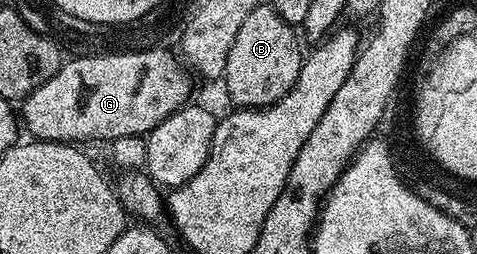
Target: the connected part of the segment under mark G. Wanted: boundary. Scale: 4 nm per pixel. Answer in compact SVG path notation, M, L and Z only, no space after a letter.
M161 48L66 60L60 71L47 79L47 83L35 87L35 91L20 102L19 117L24 132L26 129L30 138L39 141L66 143L112 143L127 135L148 135L155 126L163 123L163 119L167 119L167 115L187 104L189 92L193 89L186 66Z

